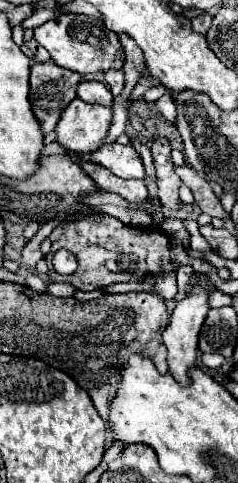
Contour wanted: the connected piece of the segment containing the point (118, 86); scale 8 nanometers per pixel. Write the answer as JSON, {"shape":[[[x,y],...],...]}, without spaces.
{"shape":[[[111,69],[111,73],[105,73],[105,81],[107,81],[109,91],[113,93],[113,97],[119,97],[121,91],[123,91],[123,87],[125,87],[125,75],[123,75],[123,71],[113,71]]]}

